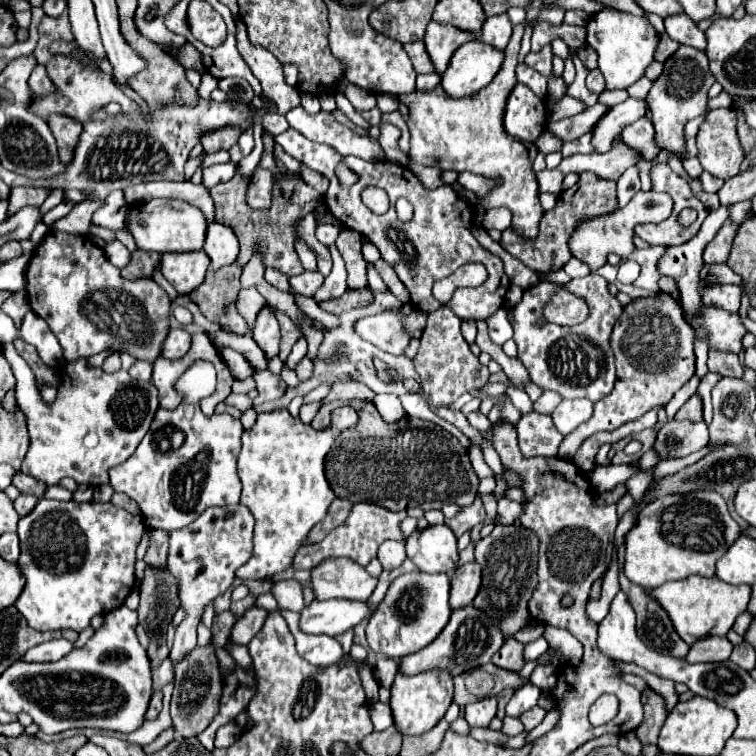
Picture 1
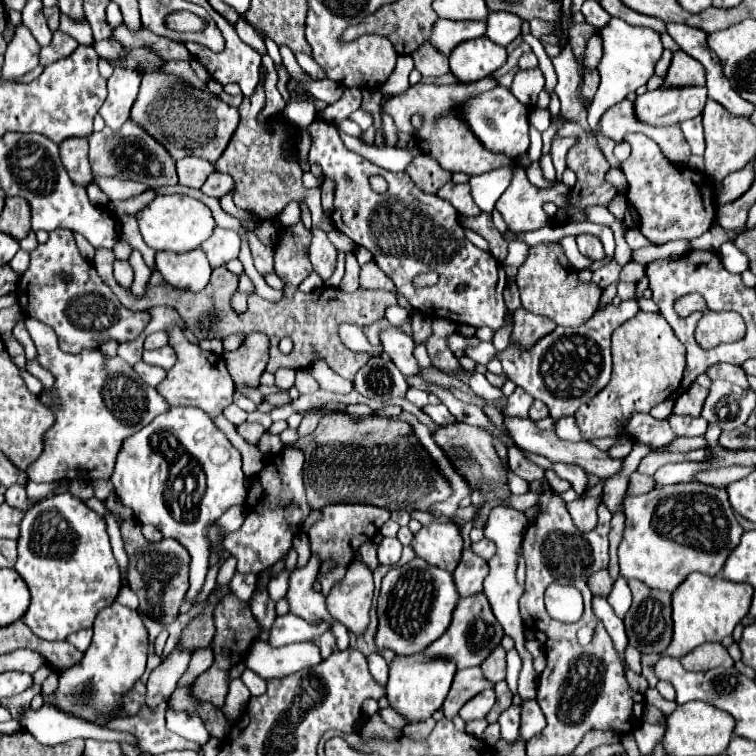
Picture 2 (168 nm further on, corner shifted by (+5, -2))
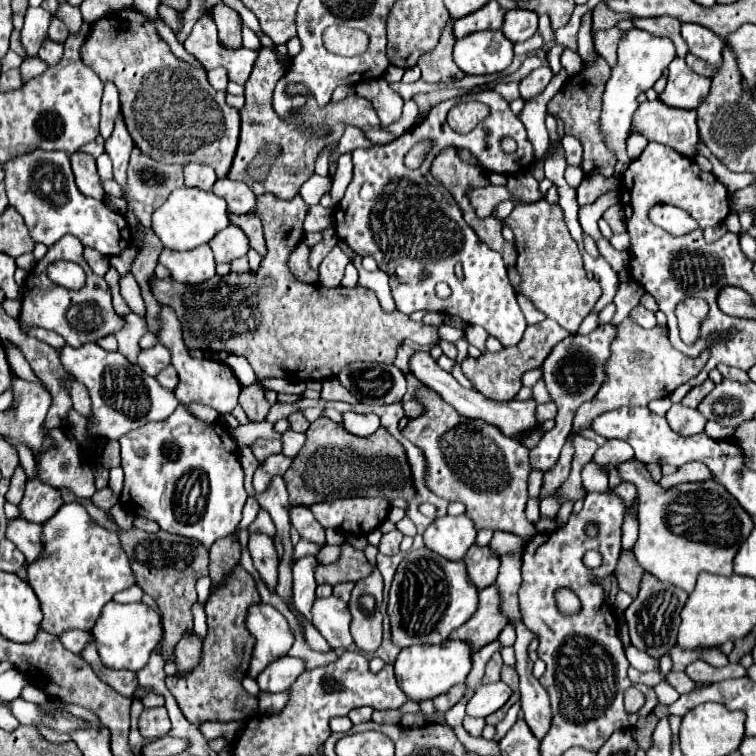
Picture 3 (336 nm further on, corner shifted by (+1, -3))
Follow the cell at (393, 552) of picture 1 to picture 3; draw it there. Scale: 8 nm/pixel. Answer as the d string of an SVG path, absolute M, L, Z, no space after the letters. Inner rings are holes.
M392 530L392 532L388 532L388 534L382 536L378 550L380 550L380 554L394 556L394 554L400 550L400 542L402 542L402 532Z

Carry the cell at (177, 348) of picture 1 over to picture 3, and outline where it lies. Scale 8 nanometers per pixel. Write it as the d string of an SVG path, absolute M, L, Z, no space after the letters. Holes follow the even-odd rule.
M156 344L150 350L142 350L138 356L138 366L148 374L148 376L156 376L160 370L164 370L170 364L170 354L168 348L164 348L162 344Z

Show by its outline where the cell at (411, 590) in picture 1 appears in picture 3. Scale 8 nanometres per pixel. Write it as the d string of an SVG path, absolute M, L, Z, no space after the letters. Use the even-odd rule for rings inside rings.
M428 548L410 550L400 562L388 600L392 642L398 648L414 644L442 644L478 608L478 590L468 582L464 562L450 562Z

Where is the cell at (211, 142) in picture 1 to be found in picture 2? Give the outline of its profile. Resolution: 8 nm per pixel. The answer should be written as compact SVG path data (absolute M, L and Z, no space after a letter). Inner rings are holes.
M148 47L126 49L126 57L118 63L142 73L140 93L130 111L130 119L134 121L134 125L142 127L150 137L154 137L174 159L182 159L186 155L202 157L210 163L216 163L220 159L240 119L236 107L226 105L212 93L192 87L176 75L162 73L160 69L164 61Z

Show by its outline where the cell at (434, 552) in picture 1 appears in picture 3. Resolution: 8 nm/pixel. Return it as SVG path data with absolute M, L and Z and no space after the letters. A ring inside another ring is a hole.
M466 516L436 518L424 532L426 548L448 560L462 560L474 538L476 528Z

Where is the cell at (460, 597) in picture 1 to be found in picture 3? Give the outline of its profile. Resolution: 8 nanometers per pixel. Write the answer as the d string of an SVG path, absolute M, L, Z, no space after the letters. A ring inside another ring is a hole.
M474 544L474 546L470 546L470 550L464 556L464 564L466 564L466 570L468 570L470 582L478 590L482 590L482 588L494 584L494 580L498 576L500 560L488 546L482 548L482 546Z

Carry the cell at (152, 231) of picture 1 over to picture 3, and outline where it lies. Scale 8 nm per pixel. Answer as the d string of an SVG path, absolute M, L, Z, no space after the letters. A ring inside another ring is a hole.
M186 186L174 190L168 200L152 214L152 230L160 238L164 248L170 250L194 250L200 244L210 242L228 224L230 220L226 212L226 202L220 196Z

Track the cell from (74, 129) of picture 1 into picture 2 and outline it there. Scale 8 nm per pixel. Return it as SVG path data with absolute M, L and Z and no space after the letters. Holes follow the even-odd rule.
M72 137L68 141L62 141L60 157L62 157L62 163L64 163L70 179L76 185L88 187L92 183L92 169L90 169L90 161L88 161L88 139Z

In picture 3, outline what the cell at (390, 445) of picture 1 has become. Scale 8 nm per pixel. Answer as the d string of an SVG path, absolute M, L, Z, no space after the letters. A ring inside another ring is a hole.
M318 418L306 430L306 444L292 460L292 466L284 474L288 486L290 504L312 506L316 502L336 498L384 498L392 502L396 498L410 500L416 496L412 470L402 444L380 426L374 434L360 438L344 430L342 424L330 418Z

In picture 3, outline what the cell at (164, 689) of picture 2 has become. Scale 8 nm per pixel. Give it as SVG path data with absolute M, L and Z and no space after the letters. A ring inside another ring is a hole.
M164 706L158 708L144 708L140 714L138 728L144 738L160 738L170 732L170 722L168 722L168 712Z

